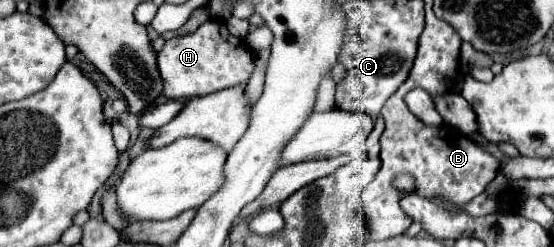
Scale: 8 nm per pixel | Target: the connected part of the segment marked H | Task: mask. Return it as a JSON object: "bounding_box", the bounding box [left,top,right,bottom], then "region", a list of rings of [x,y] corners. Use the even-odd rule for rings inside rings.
{"bounding_box":[157,21,253,99],"region":[[[207,21],[191,35],[169,39],[159,51],[157,65],[163,77],[163,95],[167,99],[189,99],[247,83],[253,61],[253,51],[239,37],[233,37],[221,21]]]}

